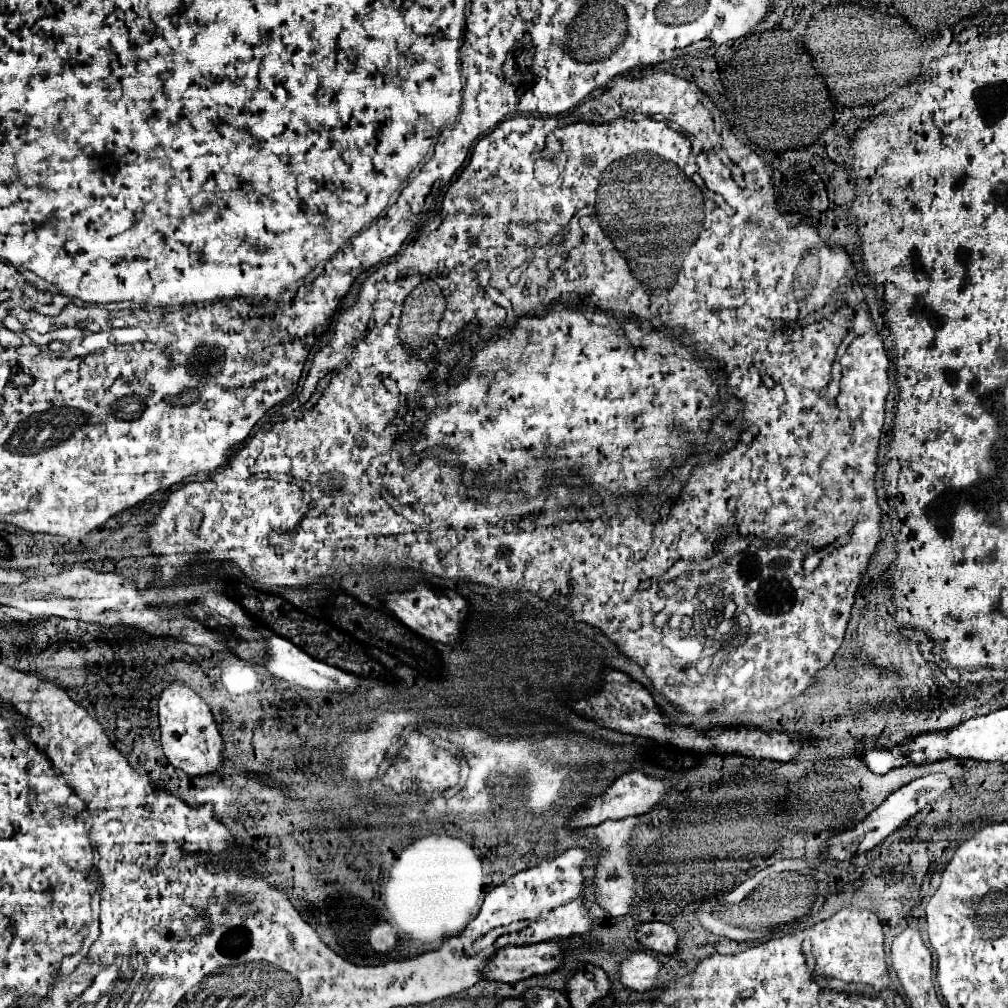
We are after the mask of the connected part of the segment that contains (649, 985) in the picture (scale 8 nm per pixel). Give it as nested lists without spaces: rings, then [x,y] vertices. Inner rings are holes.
[[[633,952],[617,964],[619,980],[627,990],[649,992],[655,990],[655,978],[659,974],[659,962],[647,952]]]

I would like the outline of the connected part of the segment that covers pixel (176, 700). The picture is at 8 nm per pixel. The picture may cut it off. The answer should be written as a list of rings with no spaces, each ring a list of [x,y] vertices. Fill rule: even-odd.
[[[173,682],[167,684],[159,698],[161,744],[169,762],[183,770],[187,776],[209,776],[221,770],[223,764],[223,738],[211,716],[209,706],[189,686]]]

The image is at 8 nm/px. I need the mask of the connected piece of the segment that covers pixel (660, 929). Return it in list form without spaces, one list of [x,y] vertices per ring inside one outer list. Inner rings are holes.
[[[663,922],[641,924],[635,930],[635,938],[641,946],[645,946],[647,950],[659,952],[659,954],[673,954],[677,944],[679,944],[675,930],[669,924],[663,924]]]

